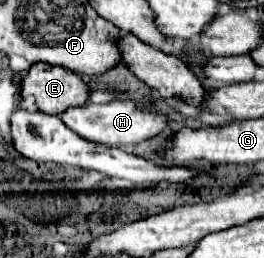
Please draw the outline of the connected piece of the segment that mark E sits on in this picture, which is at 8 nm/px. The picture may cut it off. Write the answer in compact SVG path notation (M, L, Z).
M44 62L32 64L20 82L20 98L34 96L44 114L62 114L70 106L82 106L88 100L88 86L74 72Z

